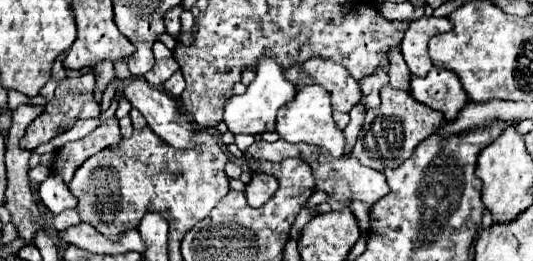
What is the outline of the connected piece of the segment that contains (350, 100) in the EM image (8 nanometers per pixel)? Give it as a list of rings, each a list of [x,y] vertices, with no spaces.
[[[309,58],[303,64],[305,72],[315,78],[317,84],[327,88],[333,98],[333,108],[341,112],[349,112],[361,98],[359,82],[349,76],[349,70],[343,64],[337,64],[335,60],[321,60],[321,58]]]

